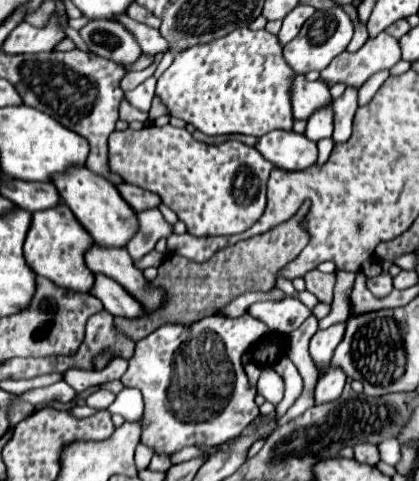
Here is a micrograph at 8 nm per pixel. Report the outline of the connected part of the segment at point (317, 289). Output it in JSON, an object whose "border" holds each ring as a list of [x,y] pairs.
{"border":[[[313,271],[313,276],[304,276],[306,290],[313,293],[320,302],[330,304],[333,300],[333,288],[336,281],[335,272],[324,274]]]}

